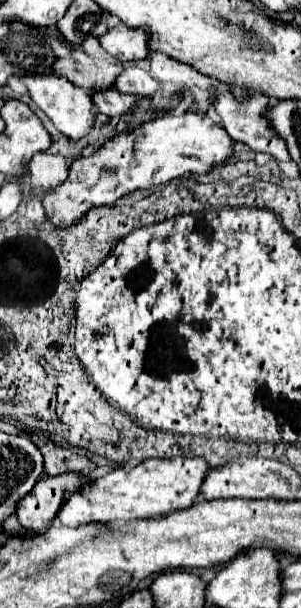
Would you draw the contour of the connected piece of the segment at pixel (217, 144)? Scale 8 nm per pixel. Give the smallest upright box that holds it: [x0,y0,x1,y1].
[41,114,233,228]

